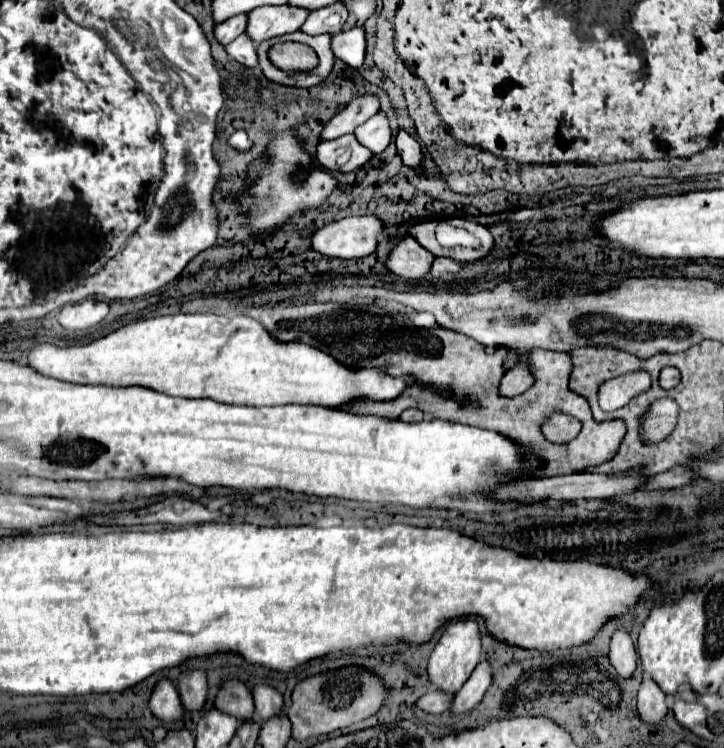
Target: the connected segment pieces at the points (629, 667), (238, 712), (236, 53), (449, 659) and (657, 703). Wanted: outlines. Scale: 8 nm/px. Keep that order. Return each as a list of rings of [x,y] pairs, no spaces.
[[[615,630],[609,644],[609,660],[621,678],[629,678],[637,666],[637,652],[627,630]]]
[[[229,678],[219,686],[219,692],[215,696],[215,706],[221,712],[227,712],[227,714],[235,716],[239,722],[247,720],[247,716],[255,714],[251,692],[237,678]]]
[[[237,36],[231,44],[225,46],[227,54],[237,60],[239,64],[247,66],[247,68],[255,68],[257,66],[257,52],[255,52],[255,44],[251,44],[251,40],[247,40],[247,36]]]
[[[461,618],[461,620],[453,620],[445,626],[439,642],[435,644],[431,656],[429,656],[429,678],[431,682],[445,692],[459,692],[459,688],[467,682],[467,678],[471,676],[473,668],[479,664],[481,660],[481,636],[479,636],[479,622],[473,618]]]
[[[643,678],[641,688],[639,688],[639,714],[647,724],[657,724],[665,718],[667,714],[667,696],[663,694],[663,690],[651,680],[651,678]]]

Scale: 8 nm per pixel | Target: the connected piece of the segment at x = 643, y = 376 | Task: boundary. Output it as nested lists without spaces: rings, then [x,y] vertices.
[[[639,370],[628,372],[619,378],[604,382],[599,388],[599,406],[603,412],[613,412],[625,406],[631,398],[647,391],[651,386],[648,372]]]

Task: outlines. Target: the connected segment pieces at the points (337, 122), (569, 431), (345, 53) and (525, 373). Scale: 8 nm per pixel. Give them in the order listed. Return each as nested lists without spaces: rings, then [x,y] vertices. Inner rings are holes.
[[[359,96],[355,98],[343,112],[335,114],[327,124],[325,128],[321,130],[319,134],[319,140],[335,140],[343,134],[351,134],[355,132],[357,126],[361,126],[363,122],[367,122],[373,114],[379,112],[379,100],[375,96]]]
[[[559,412],[551,414],[543,424],[541,424],[541,432],[543,436],[553,444],[567,444],[571,440],[571,436],[576,435],[576,420],[572,420],[571,417],[565,416]],[[565,426],[565,430],[563,430]]]
[[[351,28],[331,38],[331,50],[335,58],[343,60],[351,68],[359,68],[365,58],[365,32],[363,28]]]
[[[519,364],[519,366],[511,368],[509,372],[505,372],[505,376],[501,380],[501,386],[499,386],[499,394],[513,398],[513,396],[523,394],[531,384],[533,384],[531,372],[527,370],[525,364]]]

